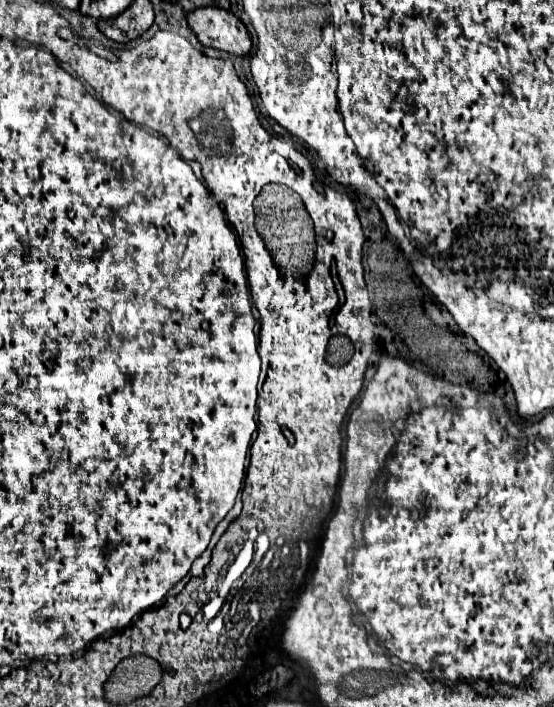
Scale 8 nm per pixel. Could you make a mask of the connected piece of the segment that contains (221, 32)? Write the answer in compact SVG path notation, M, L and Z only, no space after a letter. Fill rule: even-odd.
M218 6L196 8L188 12L186 22L202 46L210 46L238 56L248 54L252 48L246 26L232 12Z

